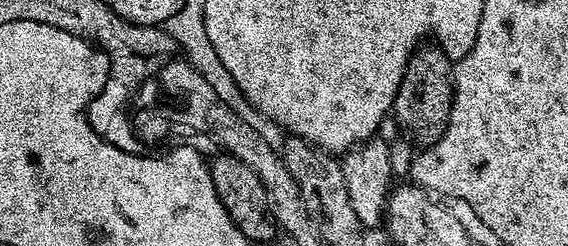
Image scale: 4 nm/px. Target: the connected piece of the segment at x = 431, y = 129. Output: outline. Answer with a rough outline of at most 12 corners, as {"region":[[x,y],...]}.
{"region":[[410,54],[392,119],[415,144],[442,136],[454,103],[452,60]]}

